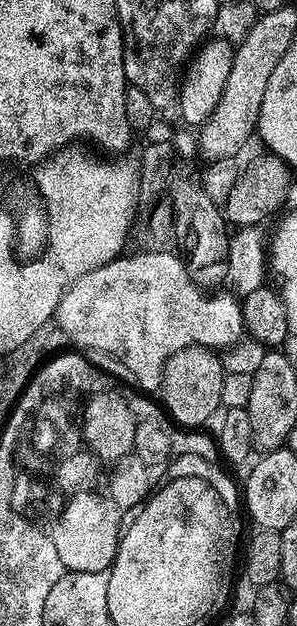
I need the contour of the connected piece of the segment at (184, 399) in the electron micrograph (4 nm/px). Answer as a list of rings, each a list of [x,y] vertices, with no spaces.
[[[186,347],[177,353],[173,353],[173,357],[169,357],[169,361],[165,365],[161,403],[166,414],[174,422],[176,419],[179,422],[176,424],[182,425],[184,428],[202,428],[204,426],[202,423],[215,410],[217,410],[216,412],[220,410],[221,381],[225,374],[225,366],[223,367],[222,361],[215,355],[218,354],[214,350],[205,347]]]

